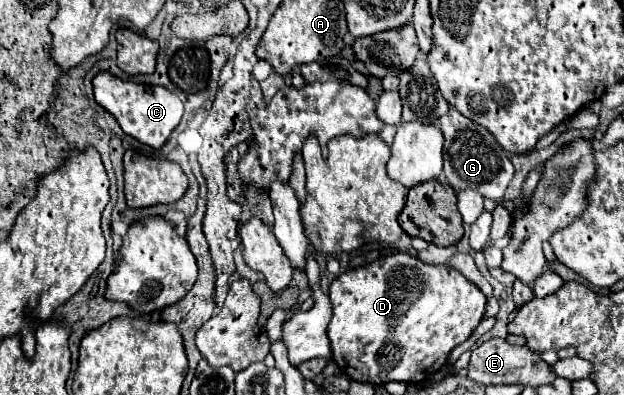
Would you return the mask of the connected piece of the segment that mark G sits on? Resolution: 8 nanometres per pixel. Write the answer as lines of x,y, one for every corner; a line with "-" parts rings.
455,108
449,110
443,118
439,118
441,132
445,136
445,166
443,172
447,176
447,182
455,190
465,190
473,188
477,190
483,198
491,198
501,202
511,178
513,178
513,164
509,160
509,154
495,142
495,138
479,124
471,122
463,114
459,114

